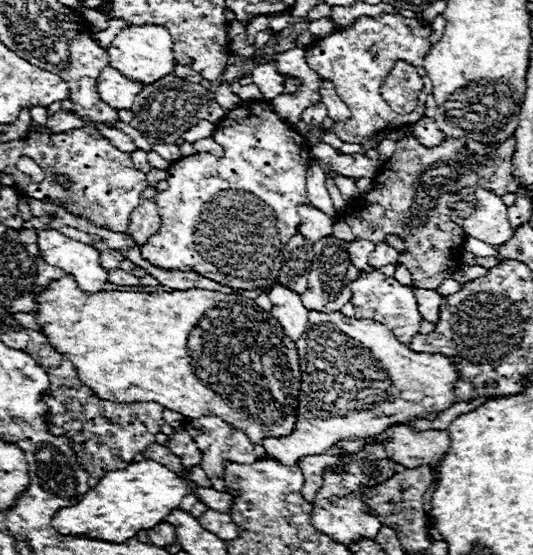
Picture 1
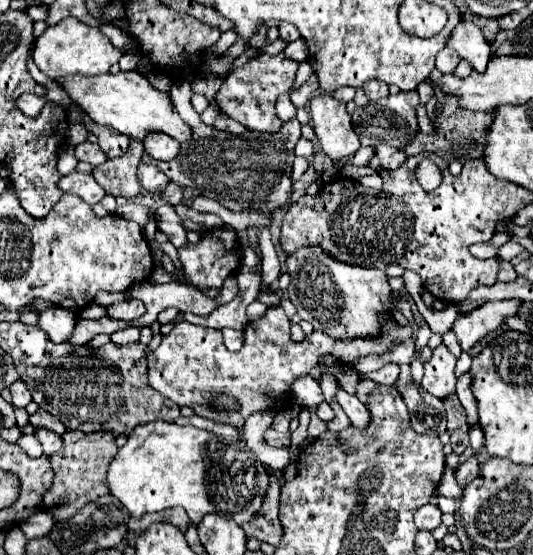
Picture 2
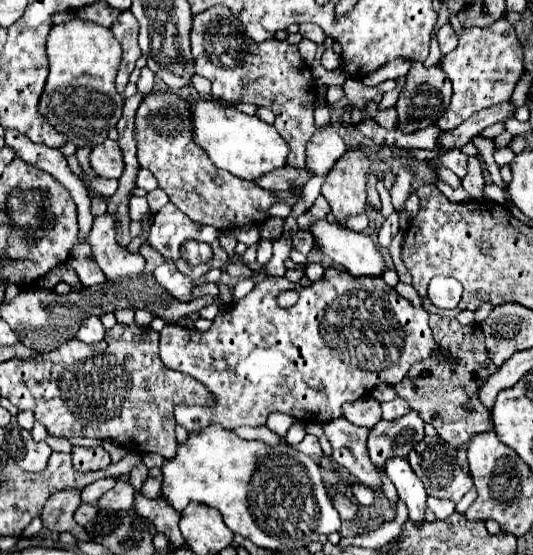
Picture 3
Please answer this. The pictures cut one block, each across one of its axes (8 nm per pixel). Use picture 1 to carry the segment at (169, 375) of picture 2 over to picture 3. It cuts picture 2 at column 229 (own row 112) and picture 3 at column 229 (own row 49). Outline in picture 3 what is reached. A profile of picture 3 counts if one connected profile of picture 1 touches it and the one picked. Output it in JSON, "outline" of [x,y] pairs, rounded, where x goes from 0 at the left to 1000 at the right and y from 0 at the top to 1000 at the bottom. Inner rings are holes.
{"outline":[[[615,483],[608,505],[589,508],[578,519],[567,519],[563,512],[544,508],[537,497],[529,497],[529,501],[495,501],[488,508],[480,508],[477,523],[462,537],[439,544],[432,555],[417,555],[413,566],[402,573],[398,591],[390,598],[371,598],[368,591],[345,591],[338,584],[311,584],[308,595],[300,598],[300,645],[304,645],[304,652],[311,656],[311,663],[345,670],[345,674],[375,685],[375,692],[386,695],[390,706],[398,710],[398,717],[402,717],[402,728],[398,732],[328,732],[326,750],[330,760],[338,768],[345,768],[353,775],[353,782],[371,782],[379,771],[390,771],[398,764],[413,764],[424,775],[439,775],[447,768],[495,768],[499,764],[499,753],[510,742],[544,746],[544,750],[563,753],[563,757],[574,757],[574,760],[615,760],[615,757],[627,757],[627,753],[638,753],[642,750],[642,728],[664,724],[664,721],[679,717],[702,695],[709,695],[709,692],[732,692],[732,695],[747,692],[762,677],[762,670],[769,667],[773,656],[784,656],[792,649],[807,649],[807,645],[822,645],[826,641],[844,659],[856,659],[859,656],[859,641],[852,641],[848,634],[837,634],[833,627],[822,627],[822,616],[814,613],[811,595],[803,587],[803,562],[792,551],[773,551],[762,537],[747,533],[739,523],[720,523],[720,519],[732,519],[732,515],[713,497],[709,501],[698,501],[698,497],[694,501],[690,497],[668,501],[668,497],[657,497],[645,486],[627,486],[627,483]],[[529,523],[555,523],[559,526],[559,544],[548,555],[540,555],[540,559],[533,559],[533,555],[525,555],[518,548],[518,533]]]}

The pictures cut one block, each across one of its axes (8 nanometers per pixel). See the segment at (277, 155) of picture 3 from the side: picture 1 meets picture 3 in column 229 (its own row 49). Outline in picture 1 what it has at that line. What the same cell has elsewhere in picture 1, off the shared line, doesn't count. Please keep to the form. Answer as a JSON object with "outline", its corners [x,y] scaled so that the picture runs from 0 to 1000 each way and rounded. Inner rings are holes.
{"outline":[[[236,47],[199,86],[203,112],[225,133],[244,144],[259,144],[270,151],[289,151],[293,144],[326,130],[326,101],[323,101],[323,68],[311,50],[300,47]]]}

